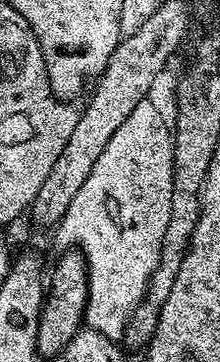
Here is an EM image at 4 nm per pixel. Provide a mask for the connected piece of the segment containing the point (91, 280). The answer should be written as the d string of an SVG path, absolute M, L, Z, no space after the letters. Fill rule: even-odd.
M152 101L136 105L120 129L112 135L104 153L96 161L93 176L84 182L73 198L71 207L56 227L62 249L77 248L86 261L87 305L85 326L98 330L104 337L121 340L130 314L144 297L146 286L160 261L164 232L168 230L168 213L172 213L172 169L174 168L174 136L168 119L158 112Z

